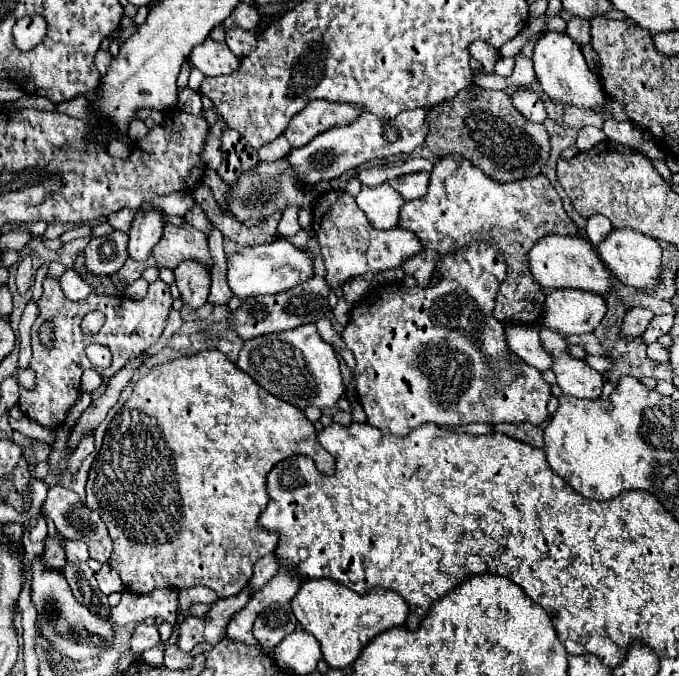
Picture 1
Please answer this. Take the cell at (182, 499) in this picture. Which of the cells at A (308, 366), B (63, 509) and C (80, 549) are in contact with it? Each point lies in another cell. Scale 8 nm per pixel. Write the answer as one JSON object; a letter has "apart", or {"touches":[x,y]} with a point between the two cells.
{"A":{"touches":[265,388]},"B":{"touches":[105,526]},"C":"apart"}

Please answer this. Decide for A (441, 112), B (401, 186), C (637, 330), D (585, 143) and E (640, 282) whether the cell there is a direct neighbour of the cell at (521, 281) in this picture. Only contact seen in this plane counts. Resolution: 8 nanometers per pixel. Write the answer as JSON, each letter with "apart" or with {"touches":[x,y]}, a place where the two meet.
{"A":{"touches":[485,173]},"B":{"touches":[425,193]},"C":"apart","D":"apart","E":"apart"}

